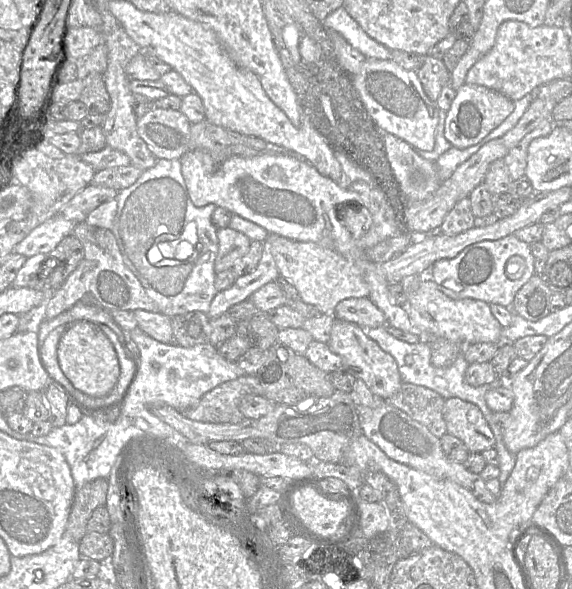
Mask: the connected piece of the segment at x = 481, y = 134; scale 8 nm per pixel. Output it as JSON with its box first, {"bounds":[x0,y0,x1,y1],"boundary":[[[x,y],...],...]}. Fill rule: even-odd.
{"bounds":[445,83,514,149],"boundary":[[[464,83],[456,92],[445,119],[445,138],[458,149],[480,142],[497,128],[514,110],[514,102],[505,95],[484,86]]]}

